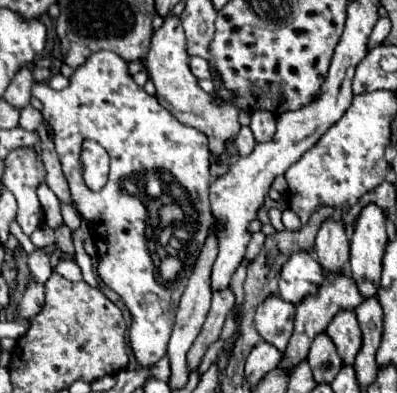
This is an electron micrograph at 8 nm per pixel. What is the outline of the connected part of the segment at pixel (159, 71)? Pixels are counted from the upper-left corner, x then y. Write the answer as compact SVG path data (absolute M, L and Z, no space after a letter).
M167 16L163 26L155 30L149 56L147 56L147 72L151 74L151 80L157 88L157 100L183 124L193 126L207 134L209 148L213 156L219 156L223 152L223 142L233 140L239 132L237 114L239 110L231 102L221 102L217 94L209 94L203 88L199 88L197 78L191 74L189 68L189 54L187 54L187 40L183 34L183 26L179 22L179 16Z

